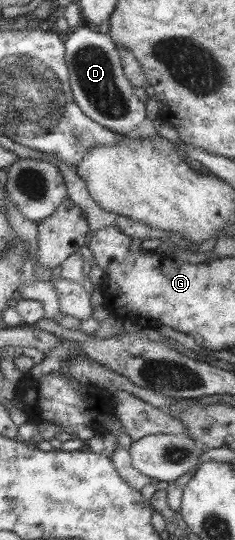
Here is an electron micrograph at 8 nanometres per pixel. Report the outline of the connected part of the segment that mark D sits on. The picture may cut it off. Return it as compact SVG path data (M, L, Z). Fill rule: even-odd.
M74 27L67 33L64 45L73 99L82 113L116 134L136 132L138 122L146 116L145 104L137 99L130 81L124 76L120 54L108 34L89 27Z

